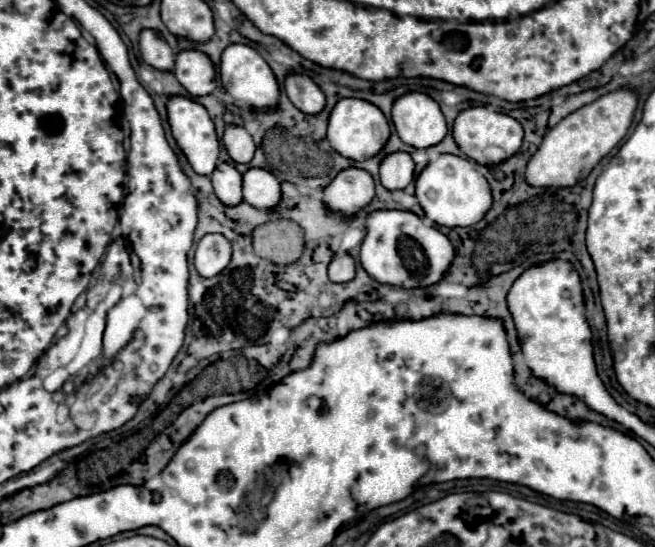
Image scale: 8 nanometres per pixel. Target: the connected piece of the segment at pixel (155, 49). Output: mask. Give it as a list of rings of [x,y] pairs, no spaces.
[[[153,29],[141,31],[139,51],[141,51],[143,61],[149,63],[151,67],[155,67],[159,71],[173,71],[175,55],[173,55],[171,47],[167,45],[167,41],[161,39]]]

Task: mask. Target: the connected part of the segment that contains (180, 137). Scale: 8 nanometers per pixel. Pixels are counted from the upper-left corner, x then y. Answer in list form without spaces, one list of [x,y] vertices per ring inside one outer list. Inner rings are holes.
[[[171,97],[167,103],[167,113],[169,113],[171,135],[177,141],[183,155],[187,157],[193,171],[201,173],[201,175],[211,175],[213,169],[217,167],[217,159],[219,159],[219,141],[217,141],[215,125],[213,125],[207,109],[187,97]]]

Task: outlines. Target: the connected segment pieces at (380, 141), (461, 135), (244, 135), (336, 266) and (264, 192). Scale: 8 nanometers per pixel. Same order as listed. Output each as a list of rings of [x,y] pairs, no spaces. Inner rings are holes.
[[[341,99],[331,111],[327,139],[339,155],[353,161],[363,161],[363,159],[375,157],[383,149],[383,145],[389,139],[389,123],[381,113],[381,109],[375,105],[363,99]]]
[[[471,107],[457,115],[453,125],[453,139],[459,145],[459,149],[467,155],[467,159],[491,167],[503,163],[505,159],[513,157],[521,149],[523,127],[519,121],[515,121],[505,113],[497,113],[487,107]]]
[[[229,125],[225,129],[223,145],[235,163],[249,163],[257,149],[251,135],[243,127],[235,127],[235,125]]]
[[[351,255],[335,257],[329,265],[329,279],[333,283],[347,283],[355,277],[355,261]]]
[[[249,169],[243,175],[243,201],[255,209],[275,209],[281,203],[279,179],[265,169]]]

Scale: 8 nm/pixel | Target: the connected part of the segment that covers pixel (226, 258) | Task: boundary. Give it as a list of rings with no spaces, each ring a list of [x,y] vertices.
[[[211,233],[197,243],[195,269],[201,277],[219,275],[229,265],[229,261],[231,261],[231,243],[223,235]]]

